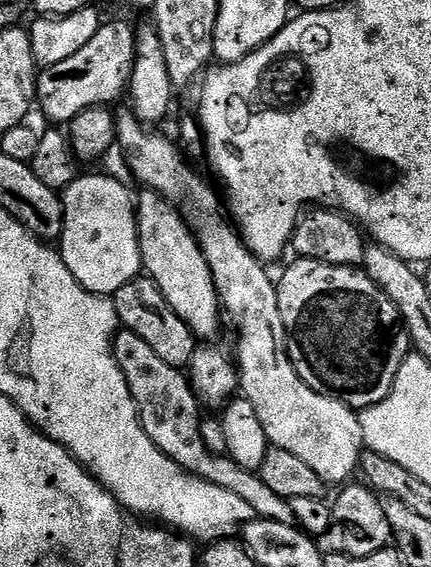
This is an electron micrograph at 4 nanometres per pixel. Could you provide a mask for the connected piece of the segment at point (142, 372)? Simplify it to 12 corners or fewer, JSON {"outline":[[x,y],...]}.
{"outline":[[135,332],[114,357],[144,434],[169,460],[291,525],[293,503],[210,451],[183,369]]}

